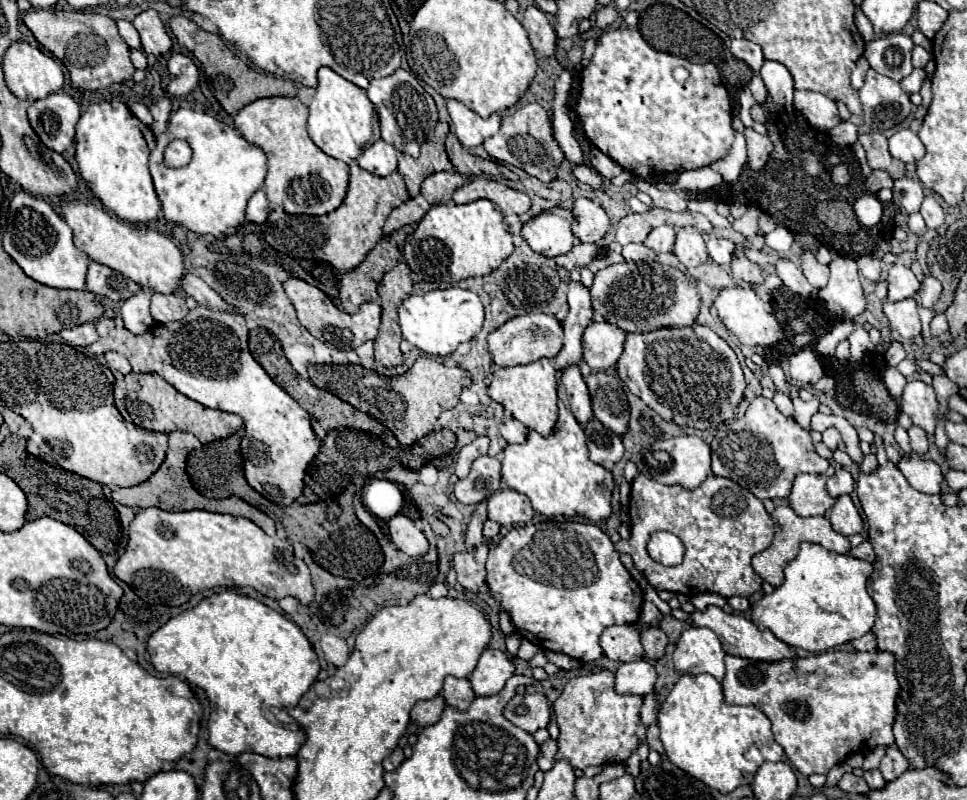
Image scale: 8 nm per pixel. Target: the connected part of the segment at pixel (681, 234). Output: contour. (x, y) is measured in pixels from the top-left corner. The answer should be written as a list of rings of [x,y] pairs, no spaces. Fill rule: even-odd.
[[[682,227],[682,229],[678,229],[678,233],[676,233],[676,245],[674,245],[674,255],[686,267],[696,267],[696,265],[708,261],[706,243],[704,243],[702,233],[698,229],[694,229],[694,227]]]

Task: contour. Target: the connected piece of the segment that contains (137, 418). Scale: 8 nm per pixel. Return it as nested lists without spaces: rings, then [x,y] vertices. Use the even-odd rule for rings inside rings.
[[[128,373],[118,377],[114,383],[114,403],[120,413],[124,405],[124,413],[132,419],[132,423],[136,423],[142,429],[162,431],[162,433],[188,431],[194,433],[204,445],[216,439],[226,439],[236,431],[240,431],[244,425],[240,415],[204,407],[198,401],[192,401],[186,395],[178,393],[168,381],[164,381],[156,373]]]

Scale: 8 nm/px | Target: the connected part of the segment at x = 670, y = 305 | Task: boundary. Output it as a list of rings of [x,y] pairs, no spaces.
[[[660,263],[610,265],[596,273],[590,295],[594,311],[626,333],[650,333],[660,327],[690,327],[696,323],[700,307],[700,295],[692,279],[682,271]]]

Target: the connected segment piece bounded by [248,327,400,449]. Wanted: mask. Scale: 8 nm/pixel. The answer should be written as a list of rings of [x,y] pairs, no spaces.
[[[262,327],[252,329],[248,343],[250,343],[250,353],[252,353],[252,357],[264,367],[264,371],[272,377],[272,381],[274,381],[276,385],[280,385],[294,401],[298,401],[300,407],[304,407],[304,409],[308,411],[311,416],[311,425],[317,439],[321,441],[324,440],[329,431],[338,429],[338,427],[350,427],[350,429],[358,429],[358,431],[366,431],[366,433],[378,435],[378,437],[380,437],[384,443],[388,443],[392,449],[398,449],[398,447],[400,447],[400,443],[396,441],[394,433],[392,433],[390,429],[386,429],[380,421],[376,421],[374,417],[370,417],[370,415],[366,415],[366,413],[362,413],[362,411],[358,411],[358,409],[354,409],[350,403],[338,399],[336,395],[332,395],[332,393],[328,393],[328,391],[324,391],[324,389],[318,389],[310,379],[300,377],[300,375],[292,369],[292,365],[288,363],[288,359],[284,357],[282,347],[280,347],[280,341],[274,339],[266,329],[262,329]]]

